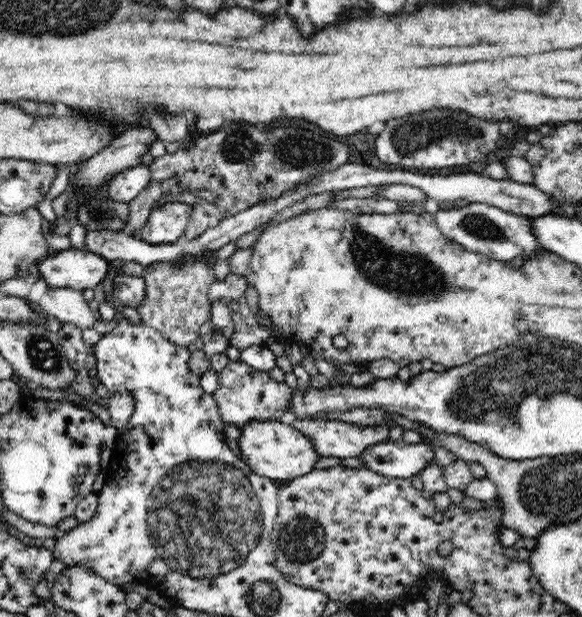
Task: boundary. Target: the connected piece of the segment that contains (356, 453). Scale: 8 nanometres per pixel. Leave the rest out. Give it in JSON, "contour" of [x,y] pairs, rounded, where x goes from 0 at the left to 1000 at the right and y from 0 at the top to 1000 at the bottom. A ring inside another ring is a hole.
{"contour":[[[538,676],[505,679],[497,686],[540,716],[540,728],[555,741],[620,741],[631,726],[662,718],[670,689],[610,689],[593,682],[557,682]]]}

